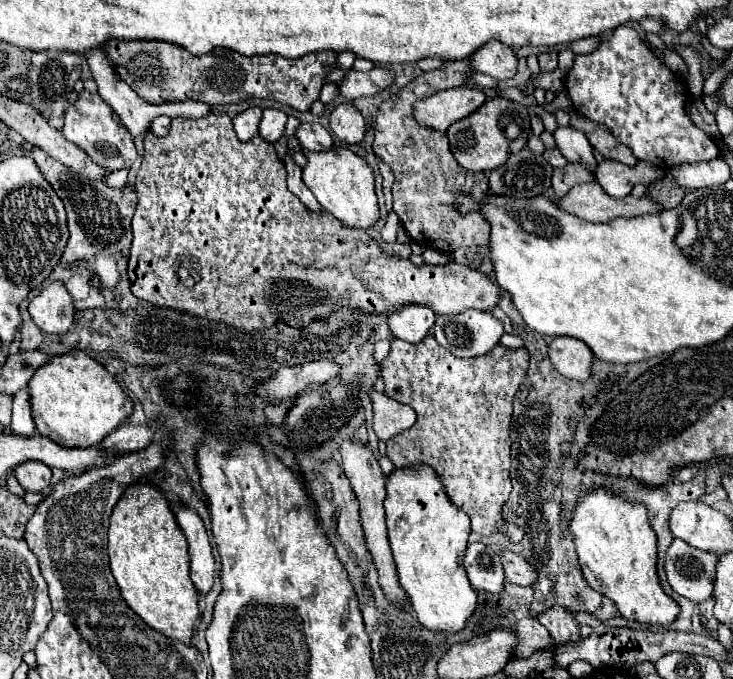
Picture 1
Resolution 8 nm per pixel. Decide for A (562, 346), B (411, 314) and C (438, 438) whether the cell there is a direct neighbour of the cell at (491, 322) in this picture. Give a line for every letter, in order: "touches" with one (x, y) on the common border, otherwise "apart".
A: apart
B: touches (433, 324)
C: touches (459, 356)

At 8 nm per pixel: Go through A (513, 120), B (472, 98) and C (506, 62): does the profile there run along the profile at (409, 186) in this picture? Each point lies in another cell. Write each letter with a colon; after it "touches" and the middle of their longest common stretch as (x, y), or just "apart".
A: touches (456, 159)
B: touches (425, 98)
C: touches (471, 63)

